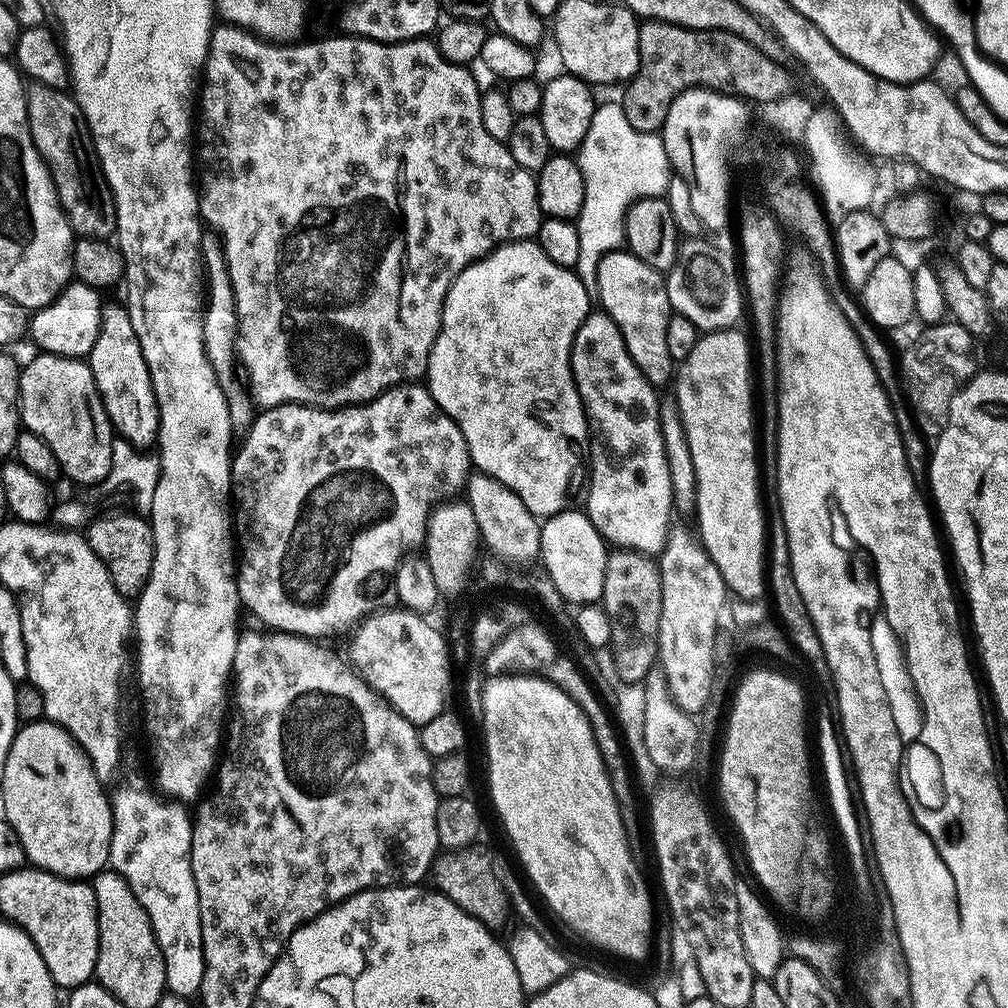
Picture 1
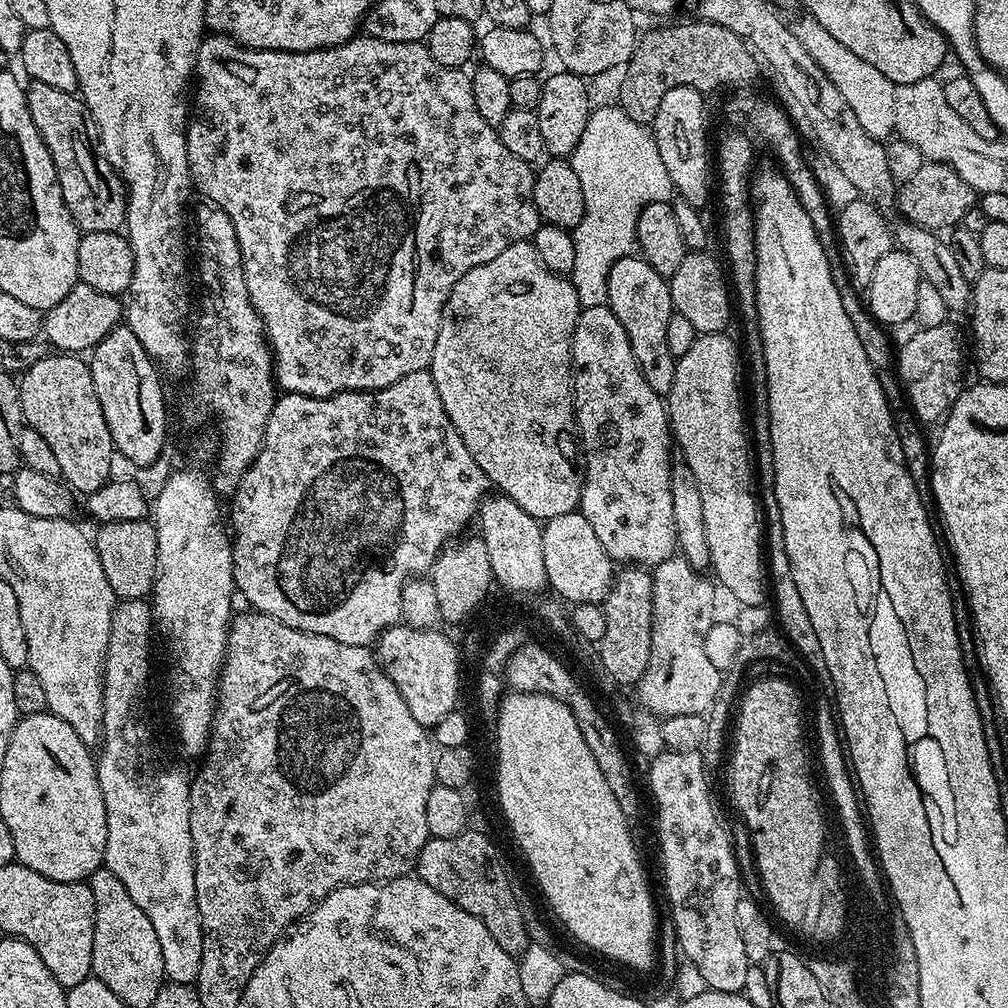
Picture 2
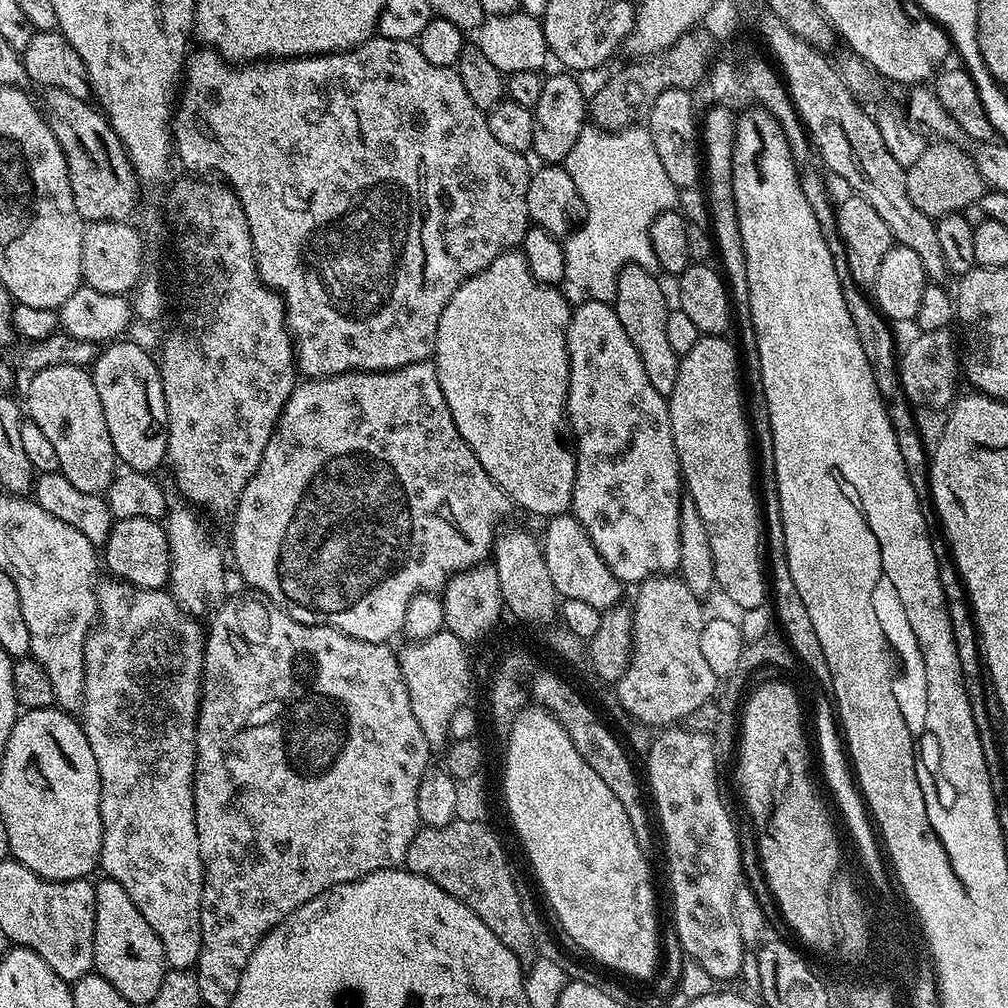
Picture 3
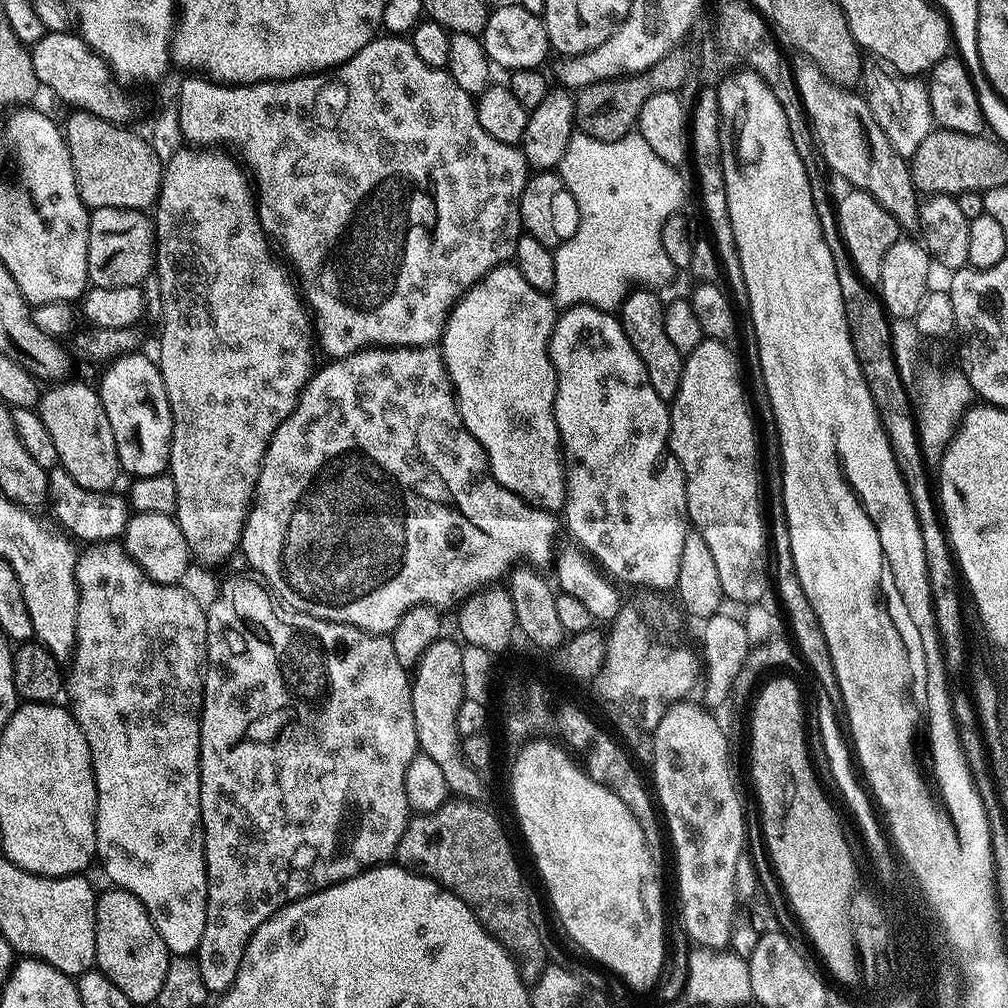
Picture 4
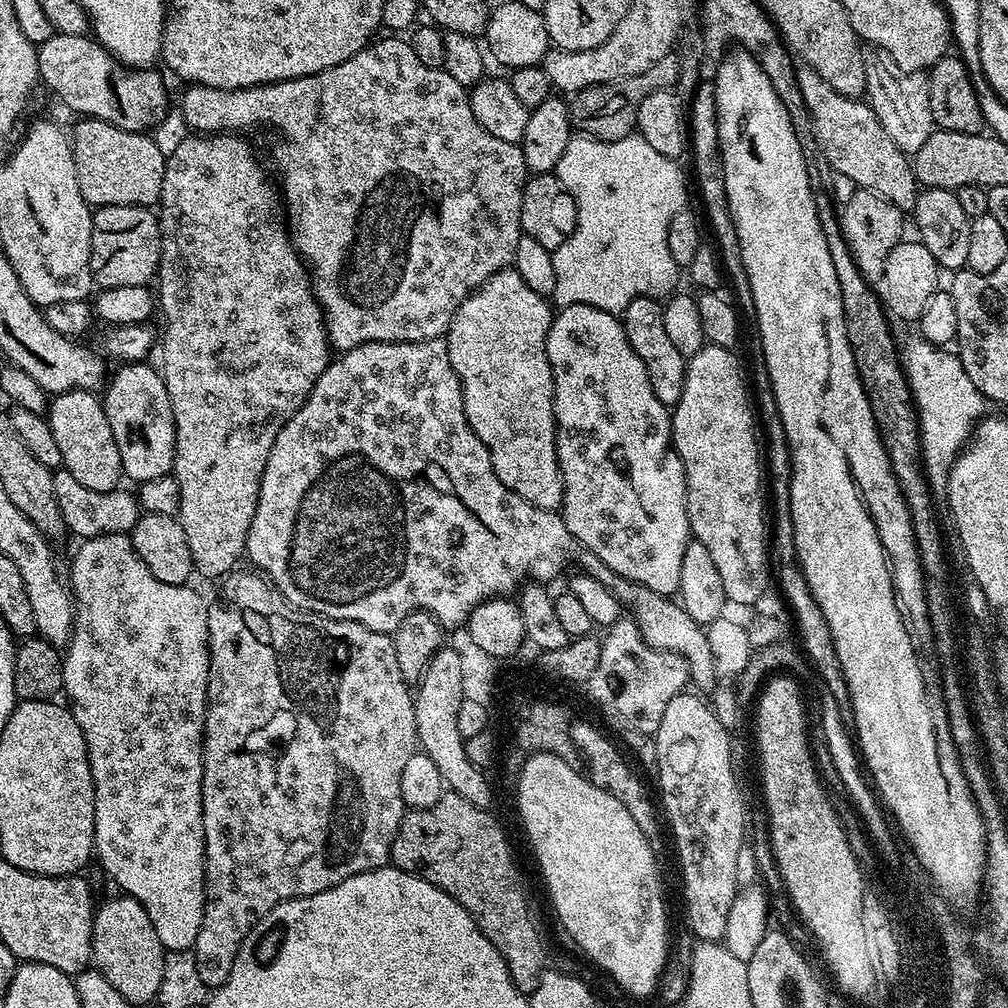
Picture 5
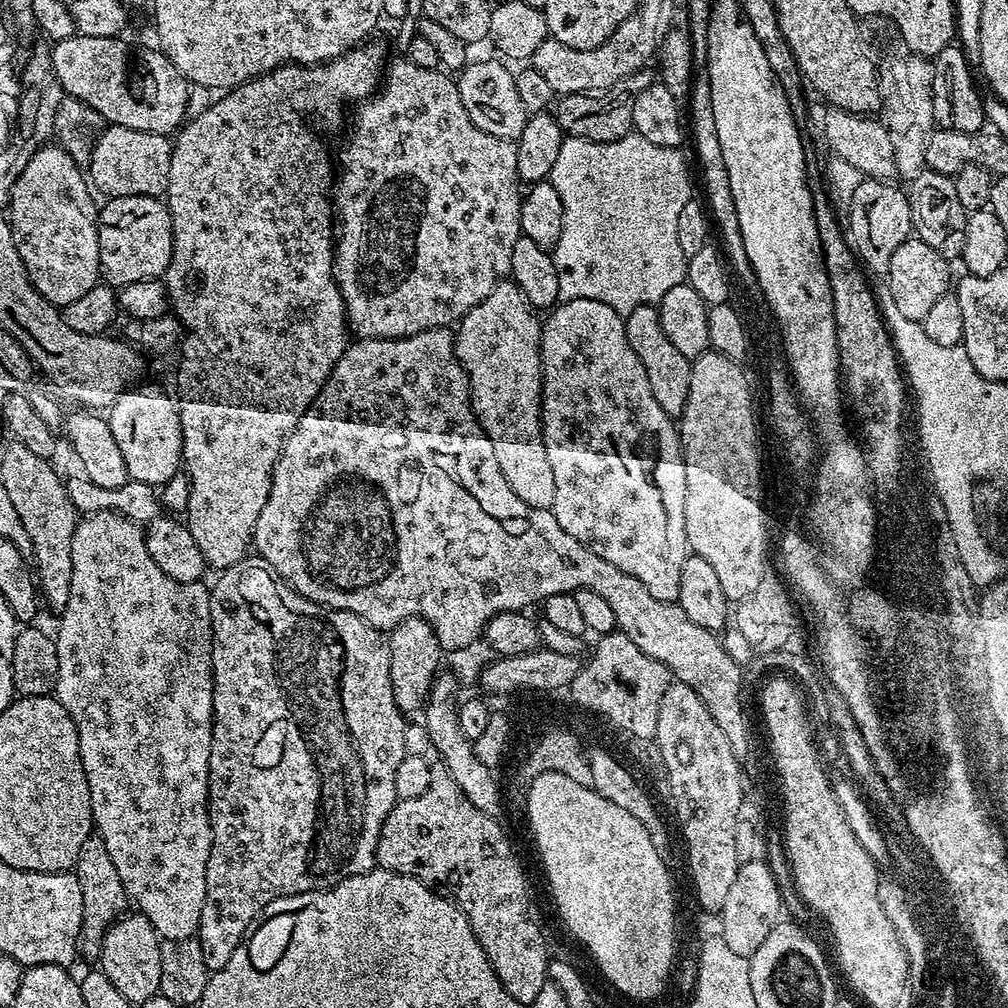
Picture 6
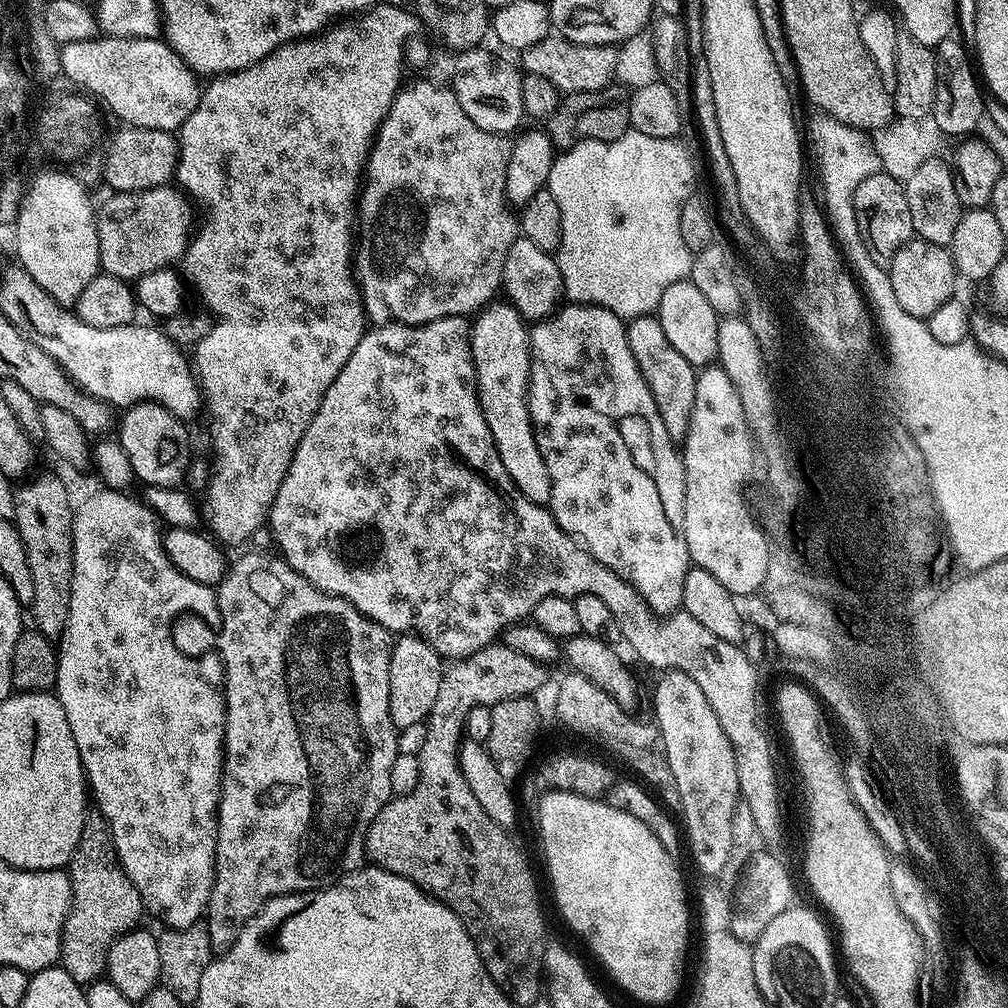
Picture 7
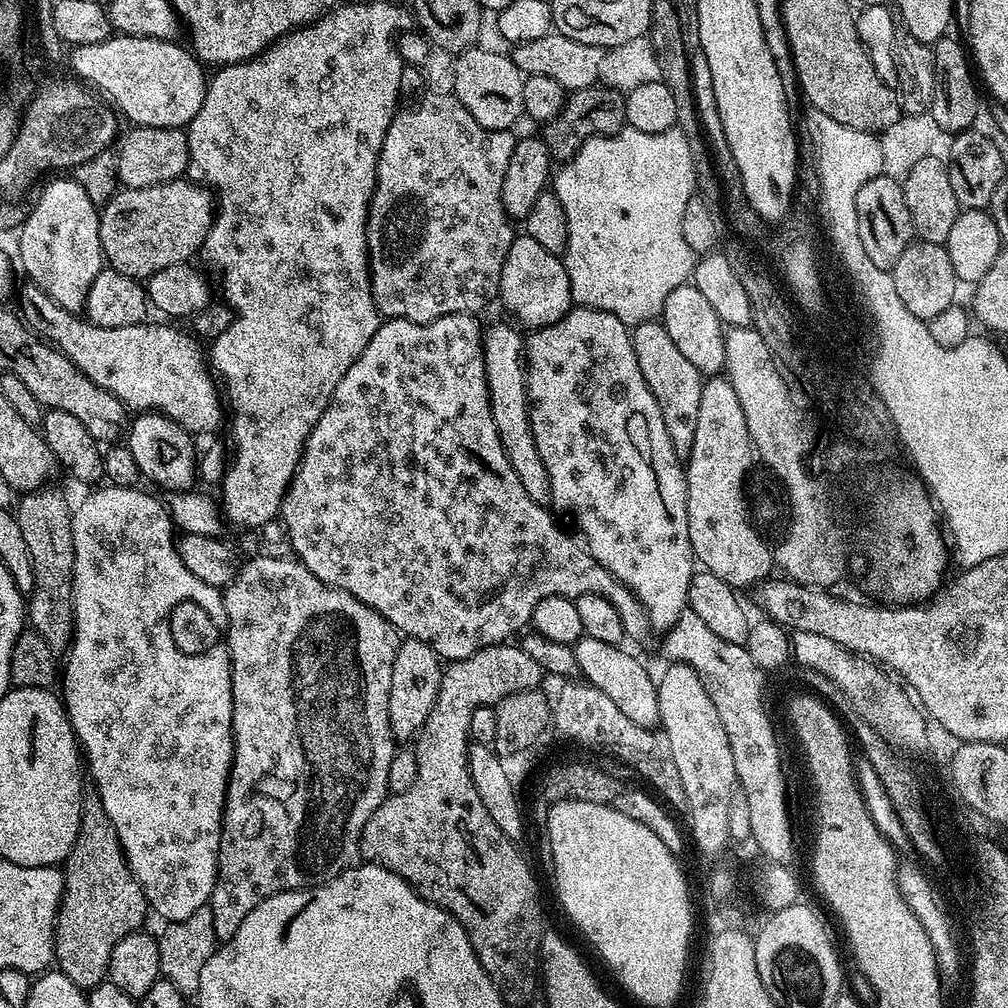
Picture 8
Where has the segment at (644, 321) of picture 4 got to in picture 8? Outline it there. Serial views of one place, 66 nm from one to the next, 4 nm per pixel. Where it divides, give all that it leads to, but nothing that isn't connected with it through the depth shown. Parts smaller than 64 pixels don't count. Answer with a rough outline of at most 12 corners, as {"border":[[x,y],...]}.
{"border":[[666,326],[631,329],[634,358],[662,410],[677,456],[688,457],[705,377]]}

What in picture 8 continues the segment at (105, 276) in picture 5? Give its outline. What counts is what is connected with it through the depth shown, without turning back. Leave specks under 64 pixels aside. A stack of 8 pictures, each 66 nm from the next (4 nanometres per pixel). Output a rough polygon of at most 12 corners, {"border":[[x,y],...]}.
{"border":[[187,178],[113,191],[107,267],[141,282],[204,247],[214,196]]}

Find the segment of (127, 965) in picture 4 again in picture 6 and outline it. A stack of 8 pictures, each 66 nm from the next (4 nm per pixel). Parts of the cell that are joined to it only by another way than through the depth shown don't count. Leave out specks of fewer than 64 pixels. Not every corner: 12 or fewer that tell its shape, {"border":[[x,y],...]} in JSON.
{"border":[[144,916],[106,930],[99,971],[134,1006],[162,982],[160,937]]}

